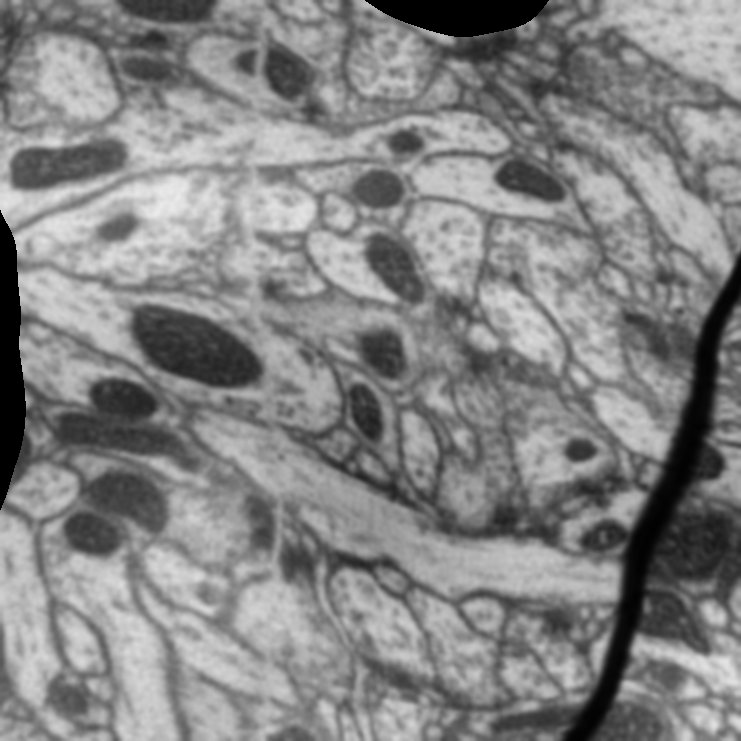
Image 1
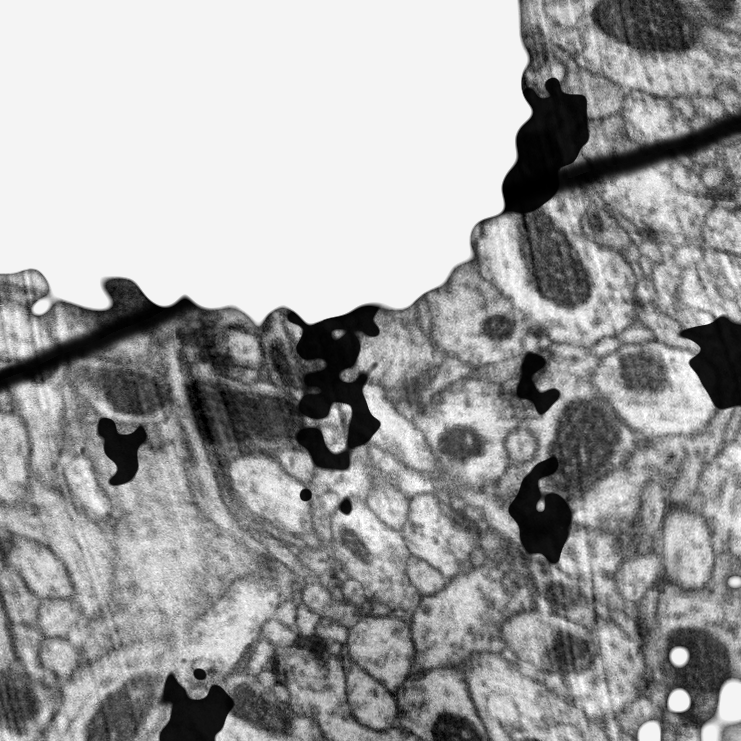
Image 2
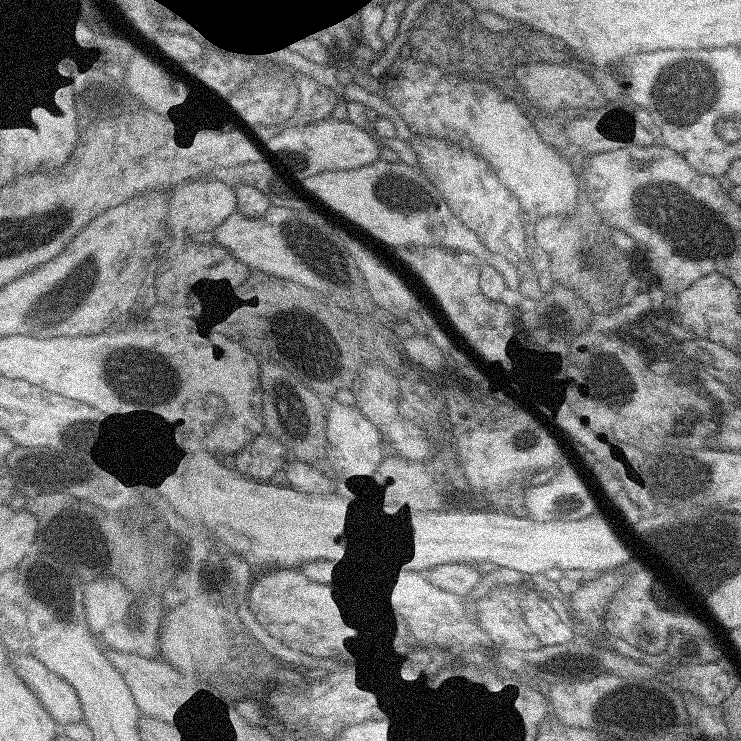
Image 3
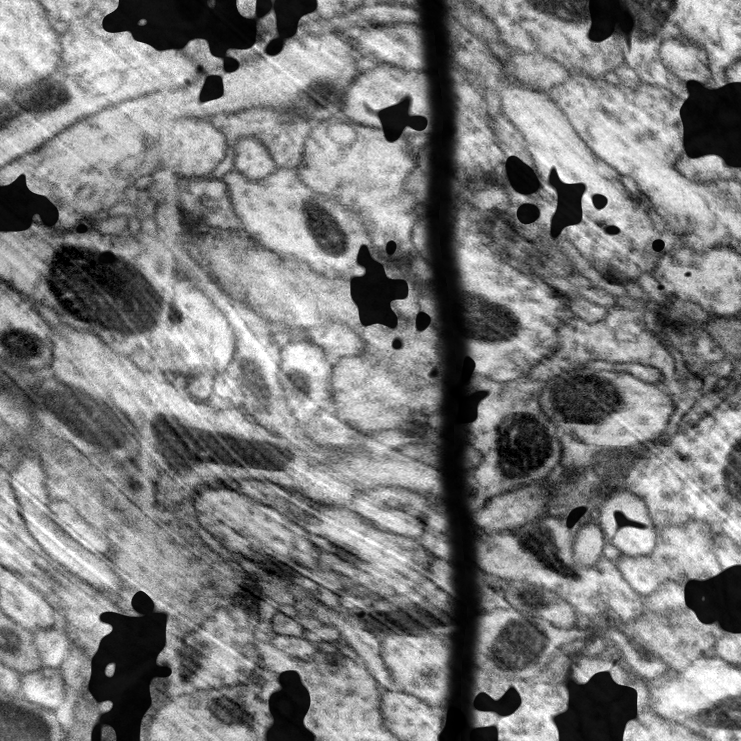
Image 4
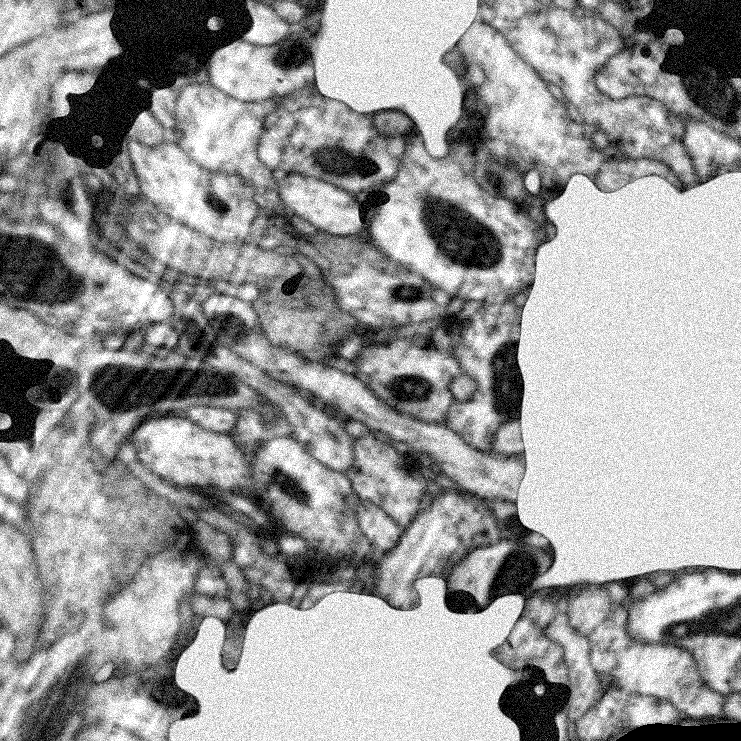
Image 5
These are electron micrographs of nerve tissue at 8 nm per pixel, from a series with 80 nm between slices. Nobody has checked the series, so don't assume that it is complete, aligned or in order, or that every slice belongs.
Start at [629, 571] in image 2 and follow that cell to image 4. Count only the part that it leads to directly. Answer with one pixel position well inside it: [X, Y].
[590, 545]

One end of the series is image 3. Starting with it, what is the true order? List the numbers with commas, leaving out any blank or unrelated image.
3, 1, 4, 5, 2

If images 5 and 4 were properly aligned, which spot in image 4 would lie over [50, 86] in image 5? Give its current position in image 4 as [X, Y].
[160, 136]

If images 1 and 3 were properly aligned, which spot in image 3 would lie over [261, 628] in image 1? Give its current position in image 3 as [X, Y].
[183, 653]

